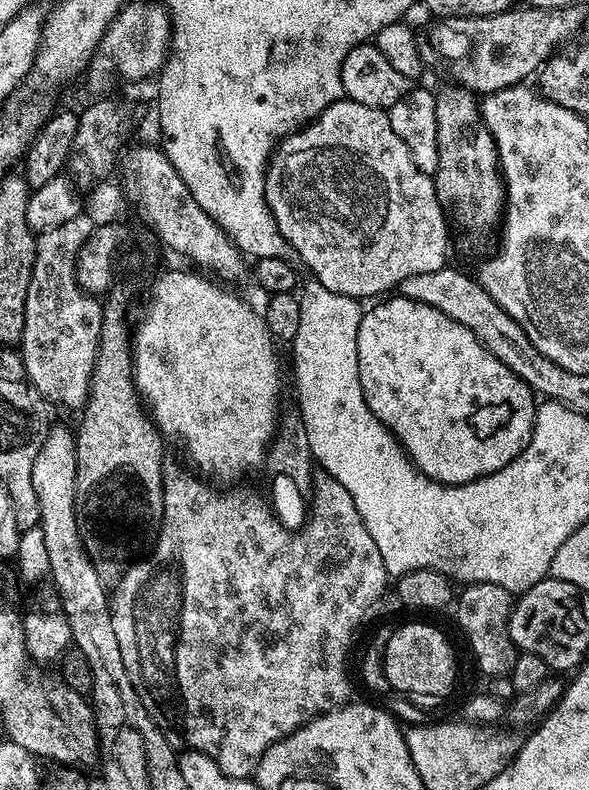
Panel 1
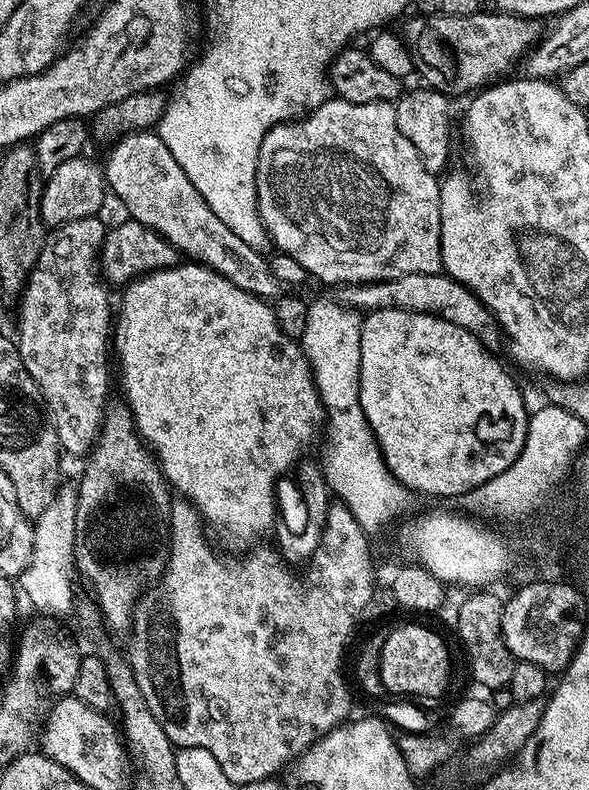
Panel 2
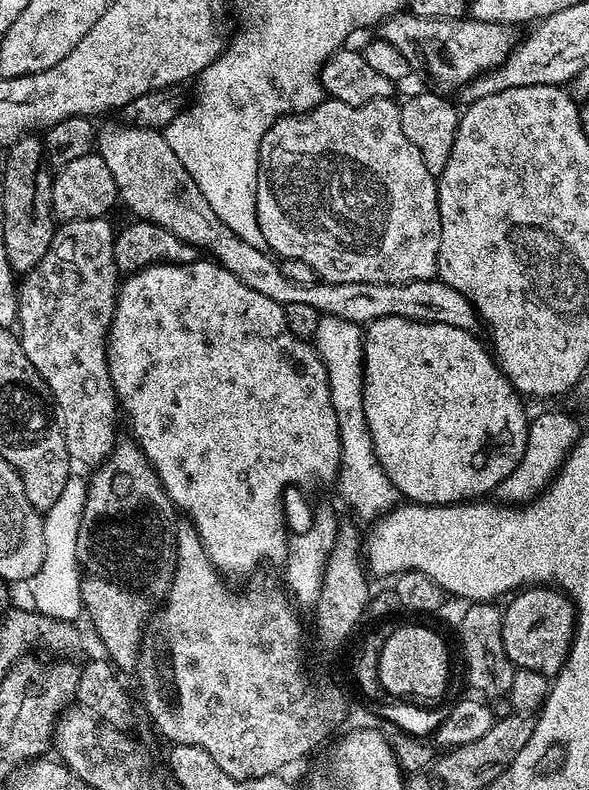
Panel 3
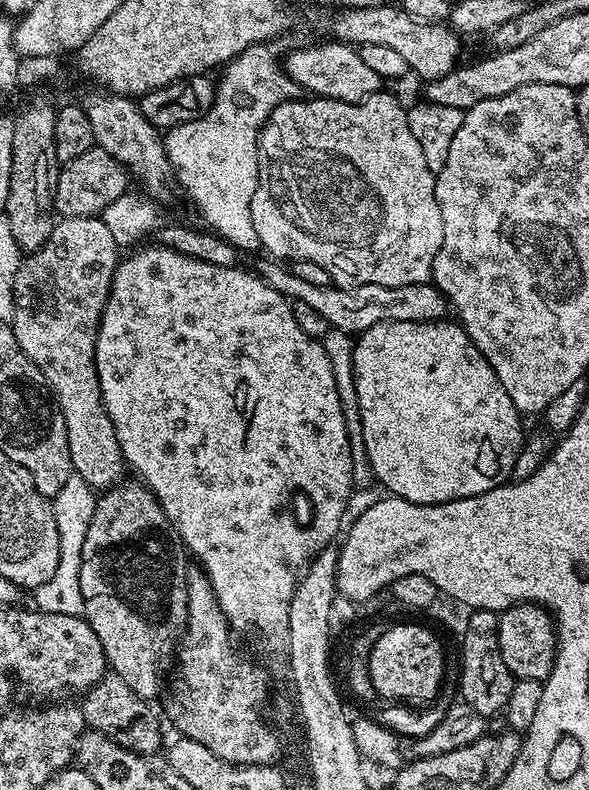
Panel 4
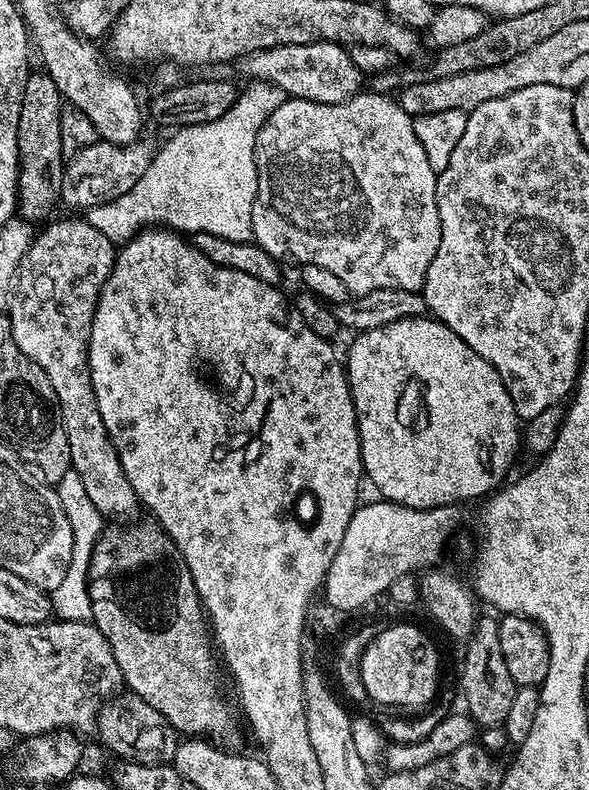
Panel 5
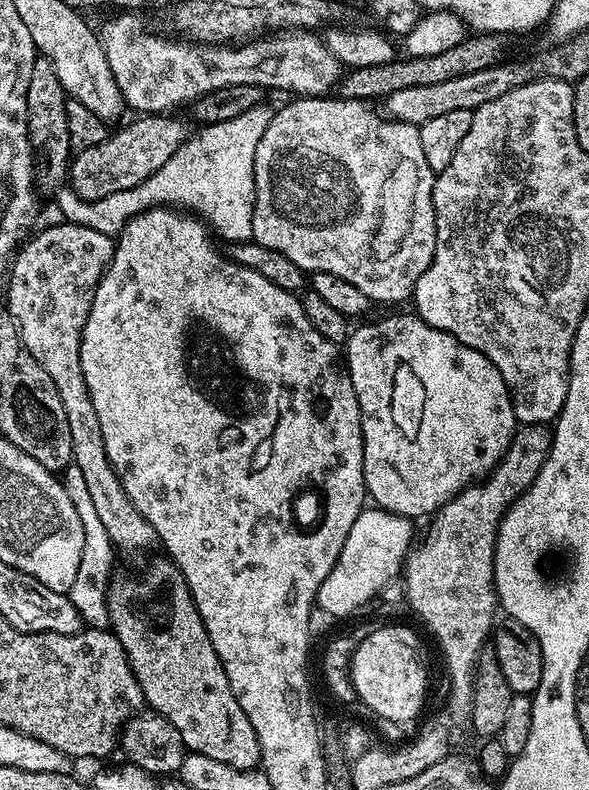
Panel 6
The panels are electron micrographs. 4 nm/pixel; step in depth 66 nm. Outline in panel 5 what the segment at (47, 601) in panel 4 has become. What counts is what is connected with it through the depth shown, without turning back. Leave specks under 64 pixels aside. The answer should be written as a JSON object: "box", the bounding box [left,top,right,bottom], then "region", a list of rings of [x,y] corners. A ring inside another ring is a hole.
{"box":[50,469,104,623],"region":[[[68,469],[56,485],[56,489],[63,509],[66,510],[66,516],[70,520],[71,532],[74,534],[74,550],[71,552],[71,562],[67,568],[66,577],[58,589],[50,594],[53,613],[62,620],[87,623],[92,617],[92,603],[88,590],[89,562],[97,538],[104,529],[104,517],[94,506],[94,502],[91,502],[90,498],[87,497],[77,471]]]}

